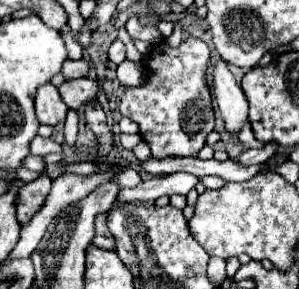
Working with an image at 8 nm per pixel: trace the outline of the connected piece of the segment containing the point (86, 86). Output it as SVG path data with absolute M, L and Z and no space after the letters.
M83 77L83 79L75 79L75 81L65 81L59 87L61 99L69 109L79 109L81 105L85 105L87 101L95 99L97 95L97 81Z

